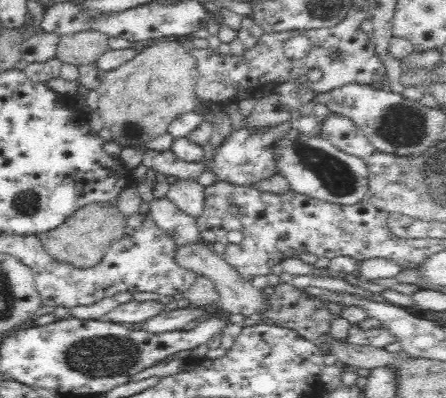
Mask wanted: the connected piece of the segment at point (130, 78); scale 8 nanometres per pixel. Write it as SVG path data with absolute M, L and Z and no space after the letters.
M177 41L152 43L139 52L131 61L104 73L98 93L98 111L103 128L111 132L111 141L124 148L143 149L148 140L168 133L171 122L181 114L198 110L198 97L195 91L197 68L195 58Z

